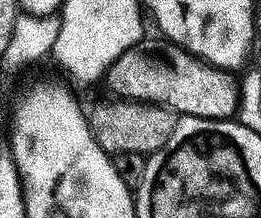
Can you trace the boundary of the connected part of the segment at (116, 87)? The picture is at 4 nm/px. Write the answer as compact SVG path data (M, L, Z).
M145 40L113 64L106 79L106 87L112 93L109 95L120 100L159 104L185 118L205 118L215 122L235 119L240 110L237 75L201 62L178 46L160 42Z

